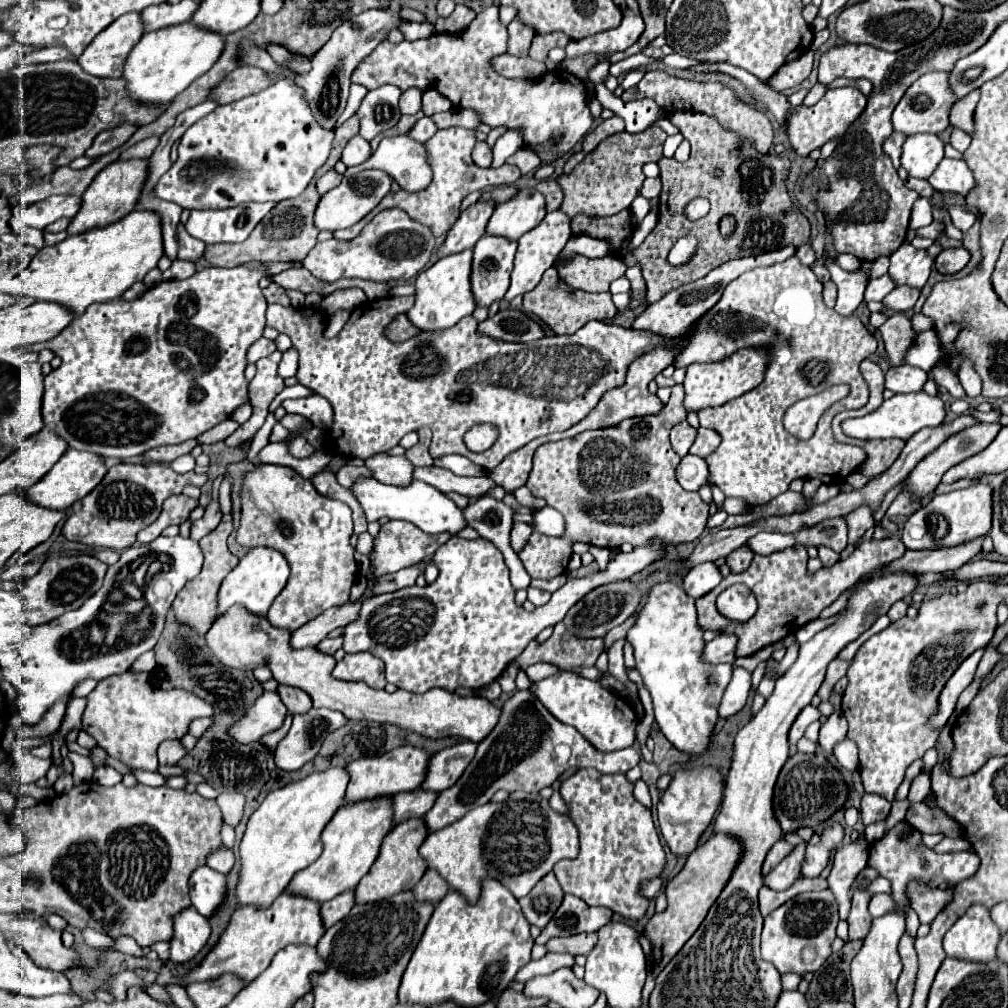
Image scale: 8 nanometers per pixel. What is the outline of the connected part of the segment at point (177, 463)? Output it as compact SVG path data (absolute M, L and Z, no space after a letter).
M185 454L185 456L179 456L179 458L175 458L173 462L169 462L169 466L171 466L175 472L183 474L183 472L189 472L195 468L195 458L191 458L189 454Z

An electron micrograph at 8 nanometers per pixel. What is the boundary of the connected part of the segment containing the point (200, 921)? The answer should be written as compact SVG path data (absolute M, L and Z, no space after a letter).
M195 906L177 912L171 922L173 938L169 940L169 956L173 962L187 962L205 946L211 926L205 916L199 916Z

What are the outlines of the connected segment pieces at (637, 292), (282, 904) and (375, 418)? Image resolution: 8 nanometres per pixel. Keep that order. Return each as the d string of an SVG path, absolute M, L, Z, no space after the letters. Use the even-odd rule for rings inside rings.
M633 264L633 266L629 266L627 268L627 272L625 272L625 276L629 278L629 282L631 282L631 294L633 294L633 298L639 302L639 304L645 304L645 278L643 278L643 274L641 274L641 264Z
M283 892L267 910L257 910L257 908L235 910L235 914L231 916L227 928L223 930L213 950L209 950L209 954L201 960L201 964L191 968L181 978L181 982L185 986L191 982L211 982L223 974L235 974L241 982L251 982L271 964L273 956L281 948L289 944L317 946L323 932L325 928L319 916L319 904L313 900Z
M387 296L381 300L365 302L351 312L347 324L331 340L323 338L327 318L319 310L315 310L313 318L303 318L301 310L297 308L269 304L267 326L285 332L299 352L299 370L297 370L299 384L313 388L319 396L327 398L335 410L333 428L325 432L325 448L329 452L331 450L347 452L347 444L349 444L349 454L353 458L365 458L377 452L389 452L411 430L429 426L433 432L433 442L429 448L433 458L443 454L461 454L467 456L477 466L493 470L505 460L507 454L523 448L531 440L547 436L551 432L563 432L573 424L577 424L579 420L583 420L583 416L587 416L597 406L597 402L603 398L607 390L625 384L625 376L633 360L649 354L659 344L671 346L679 342L675 338L657 336L649 330L623 328L617 324L591 320L575 334L543 336L537 342L511 344L511 342L497 342L493 338L477 334L477 322L471 316L463 318L459 324L447 330L421 332L419 336L401 344L389 342L383 336L383 328L397 314L407 312L411 304L413 296L401 296L401 298ZM477 424L493 424L499 430L497 442L483 454L471 452L463 444L465 432Z

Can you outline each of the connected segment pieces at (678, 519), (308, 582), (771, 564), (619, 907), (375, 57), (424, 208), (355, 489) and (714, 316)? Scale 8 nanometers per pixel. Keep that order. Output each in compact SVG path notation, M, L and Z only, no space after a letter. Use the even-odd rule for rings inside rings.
M675 384L671 391L667 406L655 416L623 420L621 424L605 430L583 432L575 438L549 442L537 448L525 486L533 496L543 498L547 506L563 514L565 534L555 538L537 531L532 533L527 546L519 554L531 578L551 580L551 576L555 578L563 574L575 542L619 548L623 542L643 546L651 540L661 540L663 546L669 546L693 542L703 534L709 504L703 502L697 492L683 490L675 478L675 468L681 458L671 450L669 430L683 422L687 412L683 408L683 385ZM611 444L615 444L615 452ZM633 456L639 458L641 468L645 470L643 474L633 468ZM627 478L631 484L627 484Z
M257 464L243 476L237 544L279 550L291 566L287 586L267 612L267 620L275 628L295 630L327 608L343 606L349 600L349 590L359 576L355 549L349 544L351 534L351 508L345 502L319 494L313 484L293 468Z
M873 538L873 540L867 540L861 546L857 546L849 558L839 560L831 568L821 568L813 576L807 574L807 550L801 544L795 544L795 548L787 548L783 552L773 552L769 556L755 554L747 570L743 570L739 574L725 576L719 586L715 586L705 596L697 598L699 622L703 624L705 630L723 630L725 634L735 632L739 636L739 656L751 656L757 650L761 650L763 646L769 646L769 644L785 638L787 634L795 632L809 620L817 618L823 608L827 608L831 602L835 602L839 598L839 594L843 590L847 590L849 586L853 586L863 574L871 572L873 568L877 568L881 564L897 560L899 556L903 556L903 552L905 552L905 546L897 538L883 538L883 540ZM739 582L745 584L755 594L757 604L759 604L759 610L747 622L729 620L715 606L717 592L723 592L725 588L739 584Z
M583 768L583 770L577 770L571 778L567 778L561 784L559 792L569 808L567 816L577 826L579 840L581 840L577 858L559 860L553 866L553 872L555 872L561 888L567 894L579 896L589 906L605 906L605 908L611 908L613 912L617 912L625 918L631 918L631 920L643 918L651 900L641 894L641 884L645 880L661 876L667 860L665 860L665 850L659 842L657 830L653 826L651 810L633 798L633 782L629 782L625 778L625 774L601 774L595 768L591 768L591 770Z
M491 6L477 14L469 28L461 34L433 34L425 40L403 40L399 44L383 40L383 44L379 44L379 48L371 56L367 56L367 60L363 60L359 68L355 68L351 80L365 86L367 90L379 88L383 84L395 84L401 90L407 90L411 86L427 90L435 84L435 90L447 96L453 106L477 110L483 122L491 128L523 128L525 146L533 146L543 162L553 162L569 152L593 124L587 106L585 84L581 78L569 74L563 68L543 74L539 78L539 84L523 78L503 78L493 68L489 68L489 60L497 54L503 54L505 50L507 28L499 22L499 8ZM551 138L557 138L559 142L549 150L545 148L545 144Z
M445 128L445 130L437 130L435 136L431 140L425 142L425 150L427 150L427 162L431 164L433 170L433 180L431 184L421 190L421 192L407 192L403 188L397 188L397 192L389 192L379 204L369 214L367 214L357 224L333 233L334 238L339 240L352 240L360 231L369 223L376 214L385 210L385 208L403 208L415 222L421 222L423 226L431 228L433 236L445 236L445 232L451 228L451 224L459 218L459 204L461 200L471 194L473 190L481 190L481 188L489 188L489 186L499 186L499 184L511 184L521 173L518 167L504 163L498 168L481 168L473 162L471 158L471 150L475 146L475 134L473 130L465 130L465 128Z
M357 478L351 486L353 496L357 498L357 502L361 504L367 522L377 522L379 518L395 518L395 520L407 520L413 522L415 526L419 526L423 532L429 534L439 534L439 532L449 532L449 534L457 534L461 528L465 528L465 520L461 510L443 494L439 492L435 486L429 486L425 482L413 480L407 486L391 486L391 484L381 484L375 478Z
M795 256L775 266L745 272L735 278L725 288L721 300L695 322L687 338L681 340L679 352L673 356L673 366L719 362L741 348L763 348L771 356L765 380L755 390L721 406L697 412L701 426L717 430L723 438L719 448L705 460L709 464L711 482L717 484L725 496L745 498L753 506L767 504L783 494L795 478L827 478L827 482L839 484L855 472L865 458L861 448L841 444L833 438L831 420L841 410L867 404L869 390L859 372L859 364L877 350L877 340L857 316L843 318L827 308L821 292L823 284L811 268L803 266ZM833 384L847 384L851 390L847 398L835 402L821 416L821 432L815 432L809 440L797 440L785 432L785 410L797 400Z

